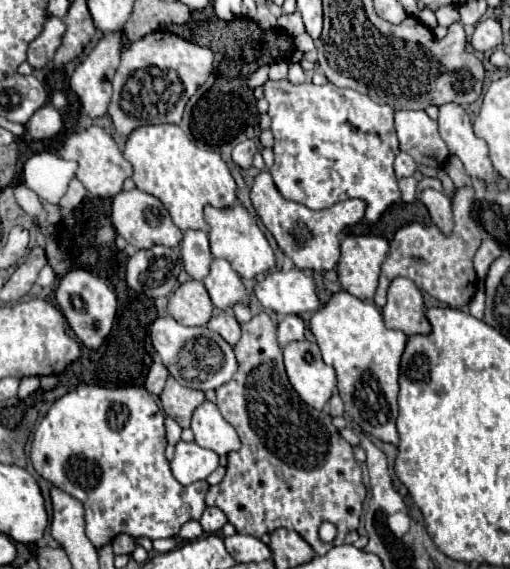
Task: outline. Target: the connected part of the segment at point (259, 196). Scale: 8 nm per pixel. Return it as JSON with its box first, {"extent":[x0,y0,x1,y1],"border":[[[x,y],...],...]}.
{"extent":[251,170,367,272],"border":[[[261,170],[255,176],[255,184],[251,186],[251,202],[261,222],[273,234],[277,246],[285,252],[285,256],[289,256],[299,270],[313,270],[313,272],[329,272],[337,266],[341,256],[341,246],[339,246],[341,230],[361,222],[367,208],[363,200],[353,198],[325,210],[311,210],[307,206],[301,206],[299,202],[283,198],[269,170]]]}

